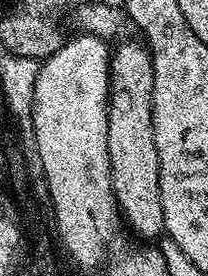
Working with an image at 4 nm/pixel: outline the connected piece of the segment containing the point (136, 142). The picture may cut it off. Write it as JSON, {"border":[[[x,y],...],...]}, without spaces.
{"border":[[[141,41],[122,42],[113,47],[110,56],[110,107],[108,108],[108,152],[112,168],[112,188],[125,225],[139,234],[139,239],[154,240],[164,230],[164,208],[160,196],[160,164],[152,128],[152,80],[154,65],[150,51]]]}

